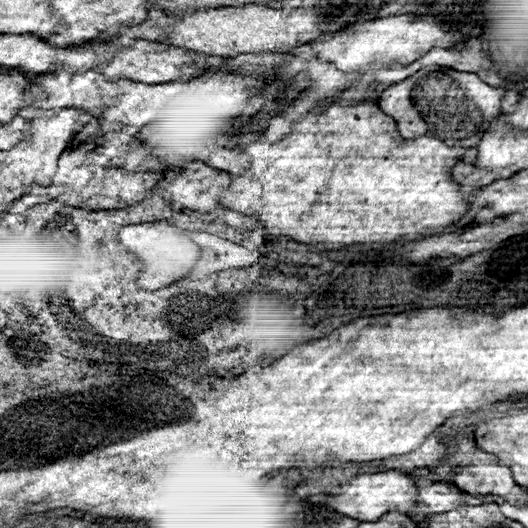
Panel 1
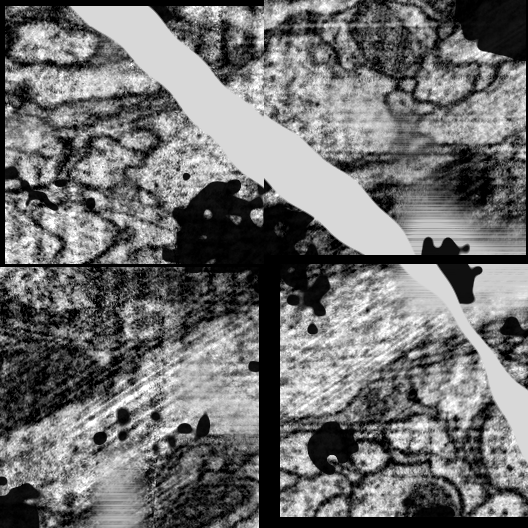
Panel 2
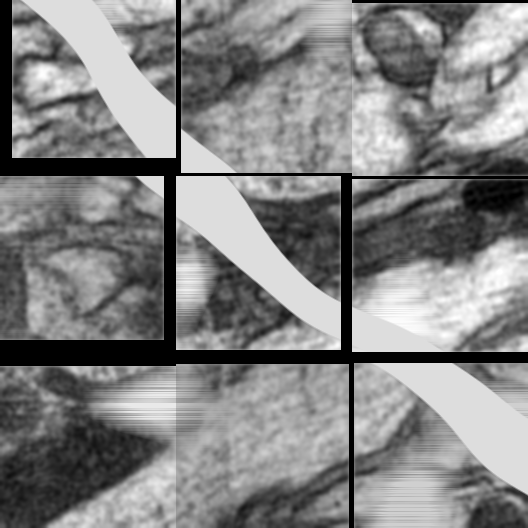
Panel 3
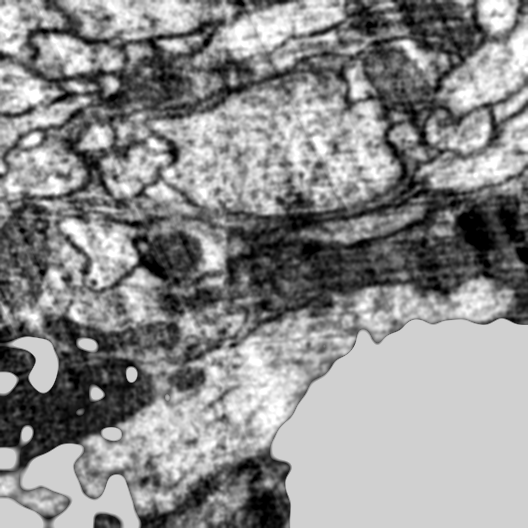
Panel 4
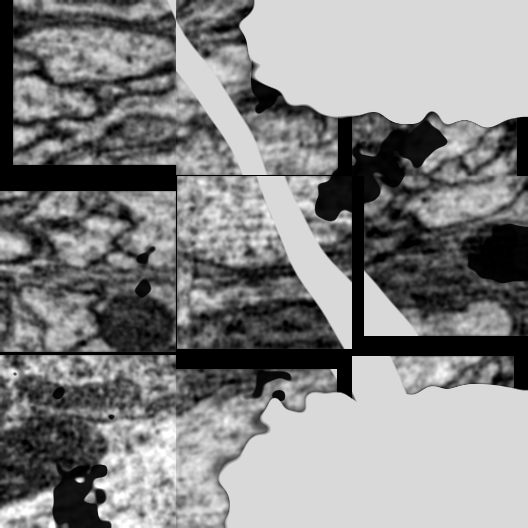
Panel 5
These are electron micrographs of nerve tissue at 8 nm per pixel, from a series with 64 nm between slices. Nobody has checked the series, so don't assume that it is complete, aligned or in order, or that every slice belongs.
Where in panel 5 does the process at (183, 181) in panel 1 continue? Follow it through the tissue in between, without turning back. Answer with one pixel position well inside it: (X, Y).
(80, 245)

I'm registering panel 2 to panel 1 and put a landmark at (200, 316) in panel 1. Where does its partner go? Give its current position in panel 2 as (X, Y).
(114, 288)

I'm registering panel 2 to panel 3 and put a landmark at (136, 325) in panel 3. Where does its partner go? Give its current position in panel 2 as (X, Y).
(95, 289)

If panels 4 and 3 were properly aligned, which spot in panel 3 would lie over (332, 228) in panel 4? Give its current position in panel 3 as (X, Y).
(328, 212)

